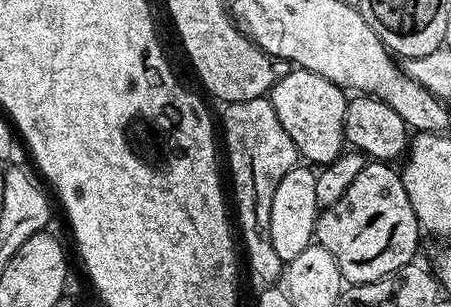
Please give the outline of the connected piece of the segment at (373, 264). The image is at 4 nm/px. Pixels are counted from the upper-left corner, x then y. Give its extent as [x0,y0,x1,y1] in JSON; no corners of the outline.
[315,162,423,285]

